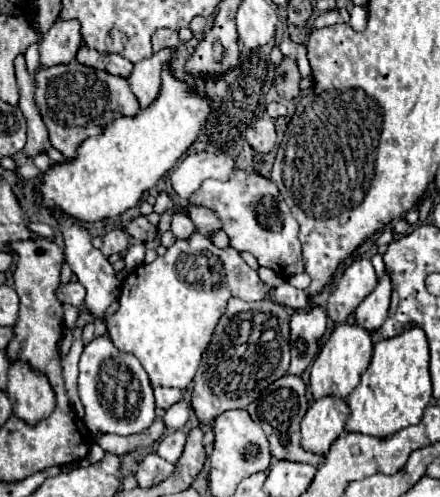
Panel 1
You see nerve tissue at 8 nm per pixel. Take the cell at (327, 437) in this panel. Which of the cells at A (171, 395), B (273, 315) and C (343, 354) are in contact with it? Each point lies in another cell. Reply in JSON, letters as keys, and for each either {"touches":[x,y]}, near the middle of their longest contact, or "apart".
{"A":"apart","B":"apart","C":{"touches":[331,395]}}

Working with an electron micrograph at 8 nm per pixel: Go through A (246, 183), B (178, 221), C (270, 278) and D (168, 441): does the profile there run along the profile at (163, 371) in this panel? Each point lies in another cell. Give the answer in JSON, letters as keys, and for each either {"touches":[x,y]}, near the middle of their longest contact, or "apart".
{"A":{"touches":[235,248]},"B":{"touches":[186,239]},"C":{"touches":[263,281]},"D":"apart"}

